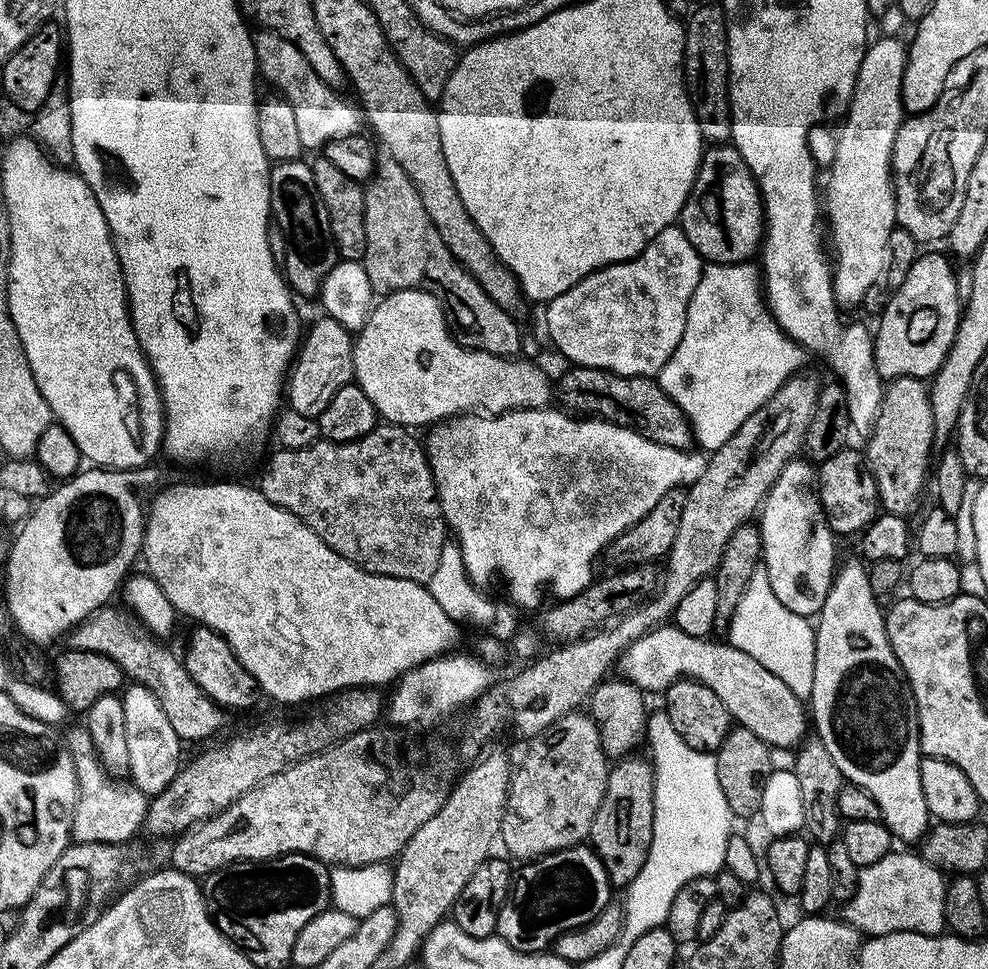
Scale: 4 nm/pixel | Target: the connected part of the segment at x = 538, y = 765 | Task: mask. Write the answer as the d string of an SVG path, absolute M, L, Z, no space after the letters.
M580 710L570 711L531 737L529 744L532 745L524 761L512 773L498 840L501 845L504 843L505 850L509 852L507 855L513 861L527 862L551 852L573 848L576 844L585 843L592 835L594 814L598 814L598 806L602 806L602 794L606 794L610 764L602 750L598 726L592 721L591 715L584 713L583 716L582 713Z

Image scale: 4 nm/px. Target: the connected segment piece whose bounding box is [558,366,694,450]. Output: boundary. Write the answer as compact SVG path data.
M572 366L558 380L558 400L565 409L589 417L600 417L610 423L627 425L640 435L662 446L688 450L693 447L692 425L684 417L684 411L660 388L655 379L646 376L617 376L600 368Z

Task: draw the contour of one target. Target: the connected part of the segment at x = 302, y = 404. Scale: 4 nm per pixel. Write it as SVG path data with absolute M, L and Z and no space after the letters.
M327 314L312 324L308 337L303 337L294 363L286 377L286 404L300 414L317 417L326 410L326 406L334 399L334 394L342 390L342 386L353 383L352 346L353 333L343 328L334 318Z

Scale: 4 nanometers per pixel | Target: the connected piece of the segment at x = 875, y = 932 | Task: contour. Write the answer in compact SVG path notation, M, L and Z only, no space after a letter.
M893 850L886 858L878 858L874 866L860 869L856 893L843 905L842 919L865 937L885 936L891 932L917 932L938 936L945 931L945 873L930 866L915 851Z

